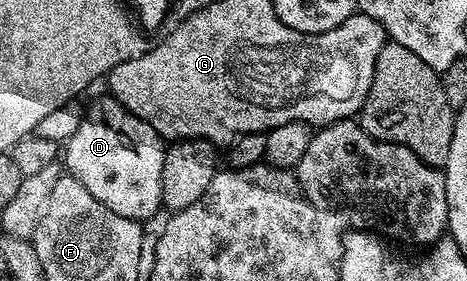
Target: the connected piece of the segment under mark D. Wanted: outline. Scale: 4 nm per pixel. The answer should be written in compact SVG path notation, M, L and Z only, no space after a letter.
M103 94L85 109L76 134L64 144L64 168L75 176L108 210L124 218L146 222L162 208L162 183L160 174L164 170L164 154L167 145L148 122L136 118L109 94Z

